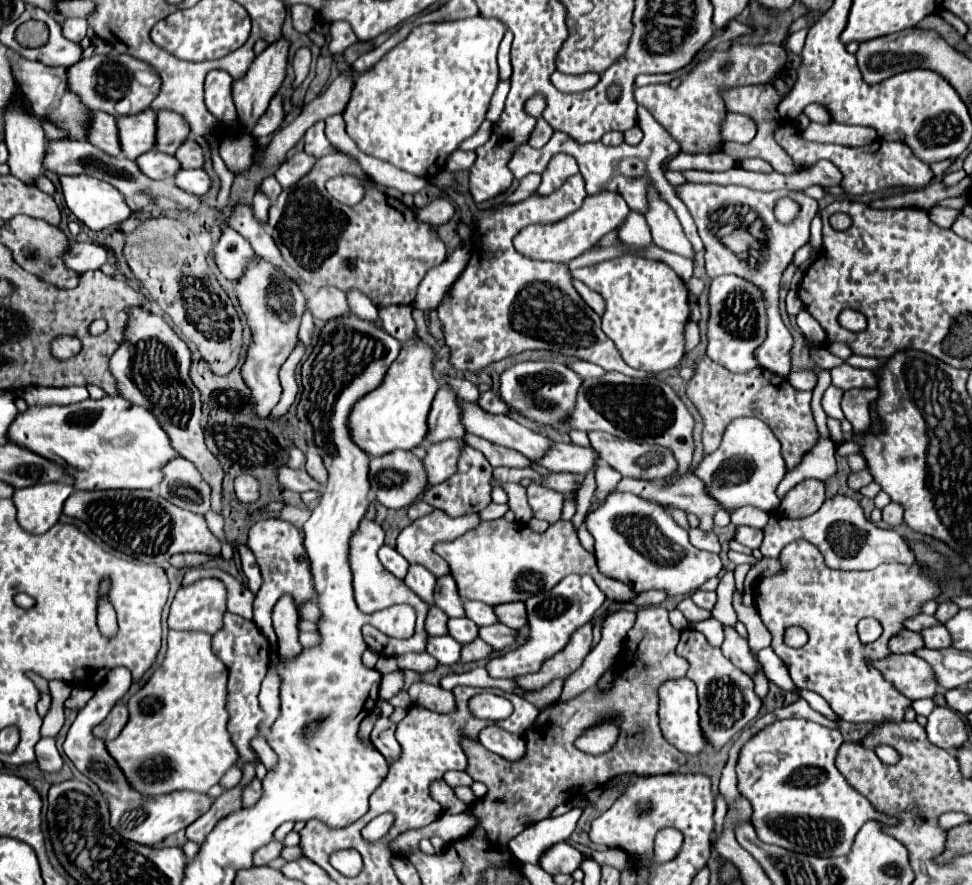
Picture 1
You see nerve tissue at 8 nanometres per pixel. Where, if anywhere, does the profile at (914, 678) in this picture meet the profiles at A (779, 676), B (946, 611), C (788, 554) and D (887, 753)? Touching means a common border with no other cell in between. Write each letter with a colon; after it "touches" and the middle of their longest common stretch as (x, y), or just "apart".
A: apart
B: apart
C: touches (888, 680)
D: apart

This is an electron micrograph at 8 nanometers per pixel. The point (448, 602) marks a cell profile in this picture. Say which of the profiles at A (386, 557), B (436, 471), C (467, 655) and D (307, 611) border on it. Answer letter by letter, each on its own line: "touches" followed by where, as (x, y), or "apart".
A: apart
B: apart
C: apart
D: apart

